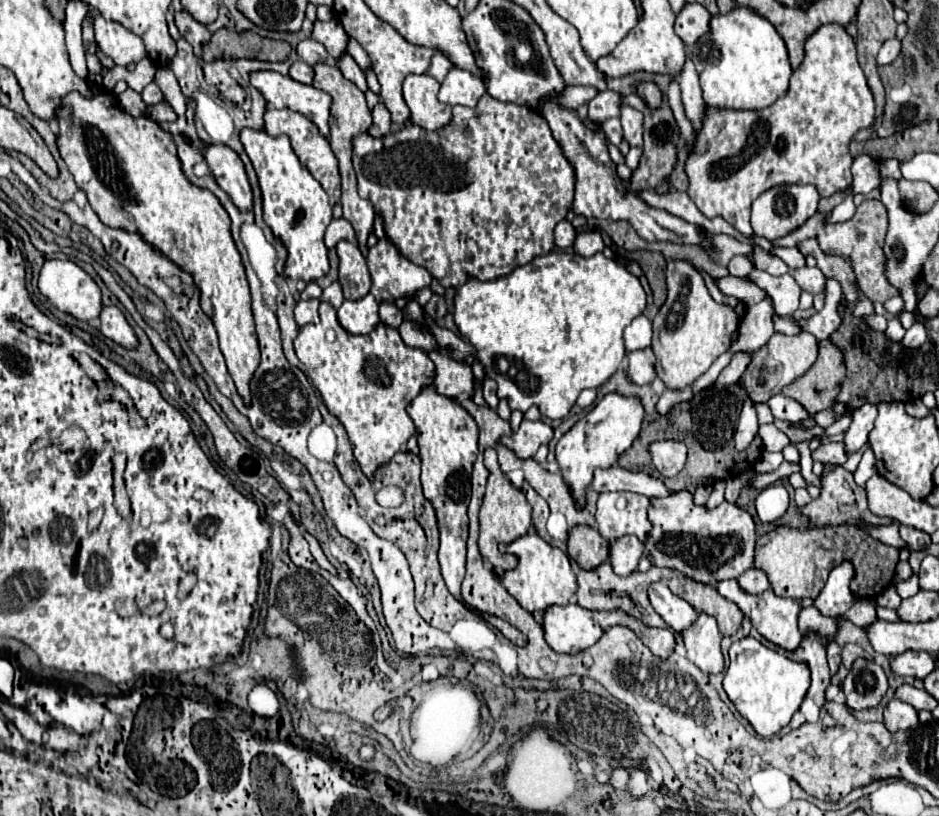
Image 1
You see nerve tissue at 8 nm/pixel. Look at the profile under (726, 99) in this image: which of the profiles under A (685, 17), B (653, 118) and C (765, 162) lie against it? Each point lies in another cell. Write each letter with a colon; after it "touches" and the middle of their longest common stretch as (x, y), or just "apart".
A: touches (703, 34)
B: apart
C: touches (752, 109)

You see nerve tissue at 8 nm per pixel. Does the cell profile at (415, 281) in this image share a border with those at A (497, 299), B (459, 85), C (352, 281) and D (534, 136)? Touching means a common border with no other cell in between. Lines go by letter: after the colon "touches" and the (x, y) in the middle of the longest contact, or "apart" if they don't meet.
A: apart
B: apart
C: touches (369, 274)
D: touches (408, 258)

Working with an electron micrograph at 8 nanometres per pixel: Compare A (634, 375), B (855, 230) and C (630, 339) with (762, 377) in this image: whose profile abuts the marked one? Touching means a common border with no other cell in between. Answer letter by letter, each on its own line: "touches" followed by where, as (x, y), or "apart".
A: apart
B: apart
C: apart

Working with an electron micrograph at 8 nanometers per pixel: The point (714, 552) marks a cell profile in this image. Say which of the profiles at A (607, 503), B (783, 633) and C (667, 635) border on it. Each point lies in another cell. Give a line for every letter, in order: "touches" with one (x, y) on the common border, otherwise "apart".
A: touches (649, 520)
B: touches (724, 579)
C: apart

